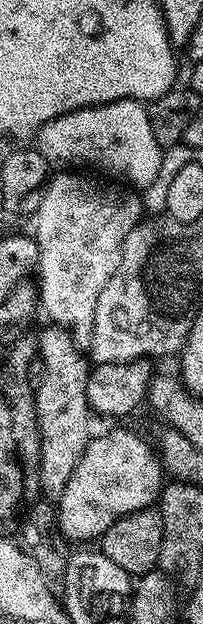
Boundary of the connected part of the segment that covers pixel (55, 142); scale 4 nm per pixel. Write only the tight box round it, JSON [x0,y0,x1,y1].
[35,100,163,190]

